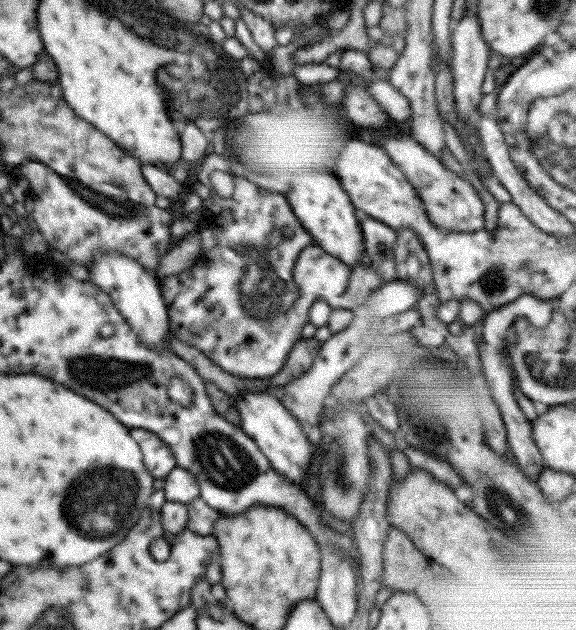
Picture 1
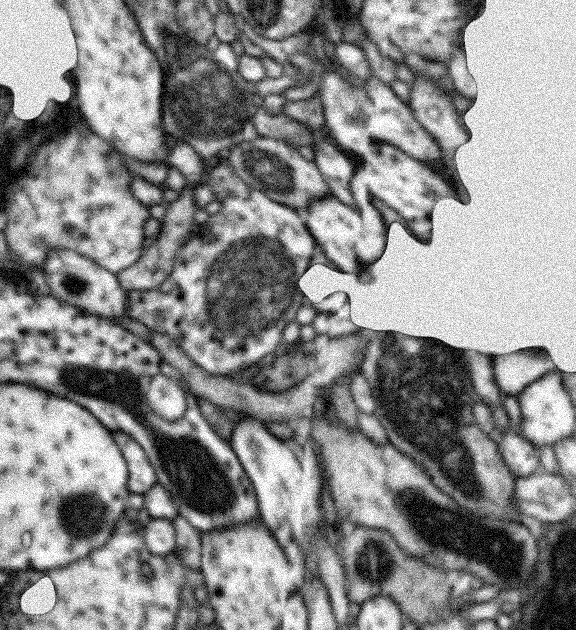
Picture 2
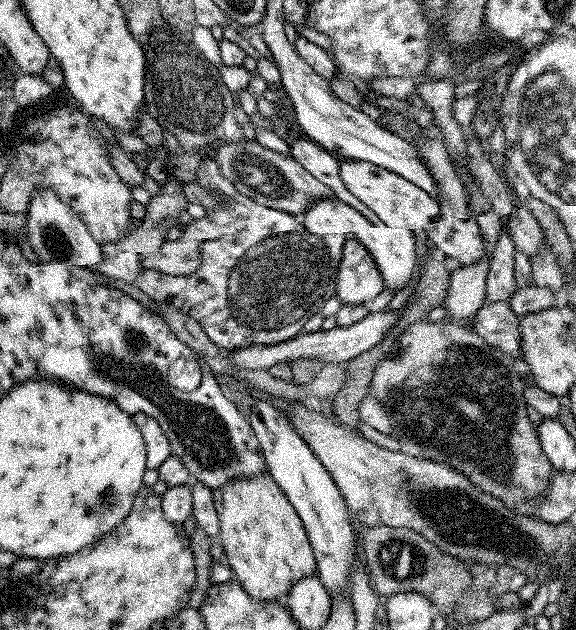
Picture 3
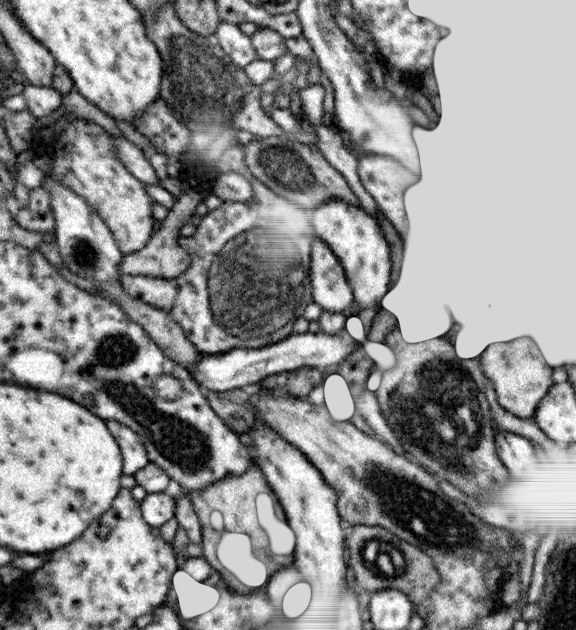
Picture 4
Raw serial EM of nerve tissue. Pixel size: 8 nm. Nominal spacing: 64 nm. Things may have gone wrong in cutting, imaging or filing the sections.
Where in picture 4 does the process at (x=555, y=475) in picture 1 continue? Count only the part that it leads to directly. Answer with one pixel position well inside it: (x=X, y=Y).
(x=516, y=451)

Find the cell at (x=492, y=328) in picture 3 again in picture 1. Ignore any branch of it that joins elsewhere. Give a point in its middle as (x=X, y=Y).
(x=498, y=369)

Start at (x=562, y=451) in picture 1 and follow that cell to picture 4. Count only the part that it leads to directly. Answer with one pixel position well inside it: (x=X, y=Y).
(x=559, y=414)

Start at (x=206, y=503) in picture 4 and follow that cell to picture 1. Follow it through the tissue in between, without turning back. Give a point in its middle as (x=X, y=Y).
(x=270, y=564)

